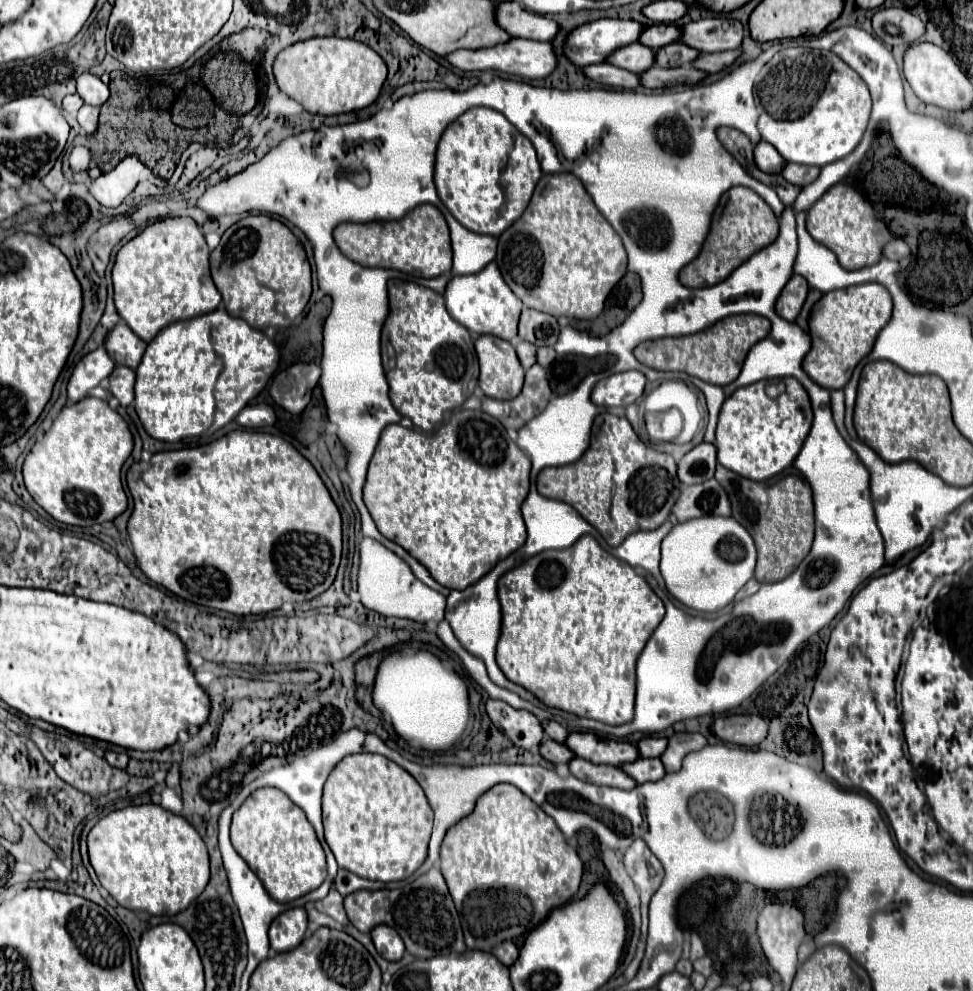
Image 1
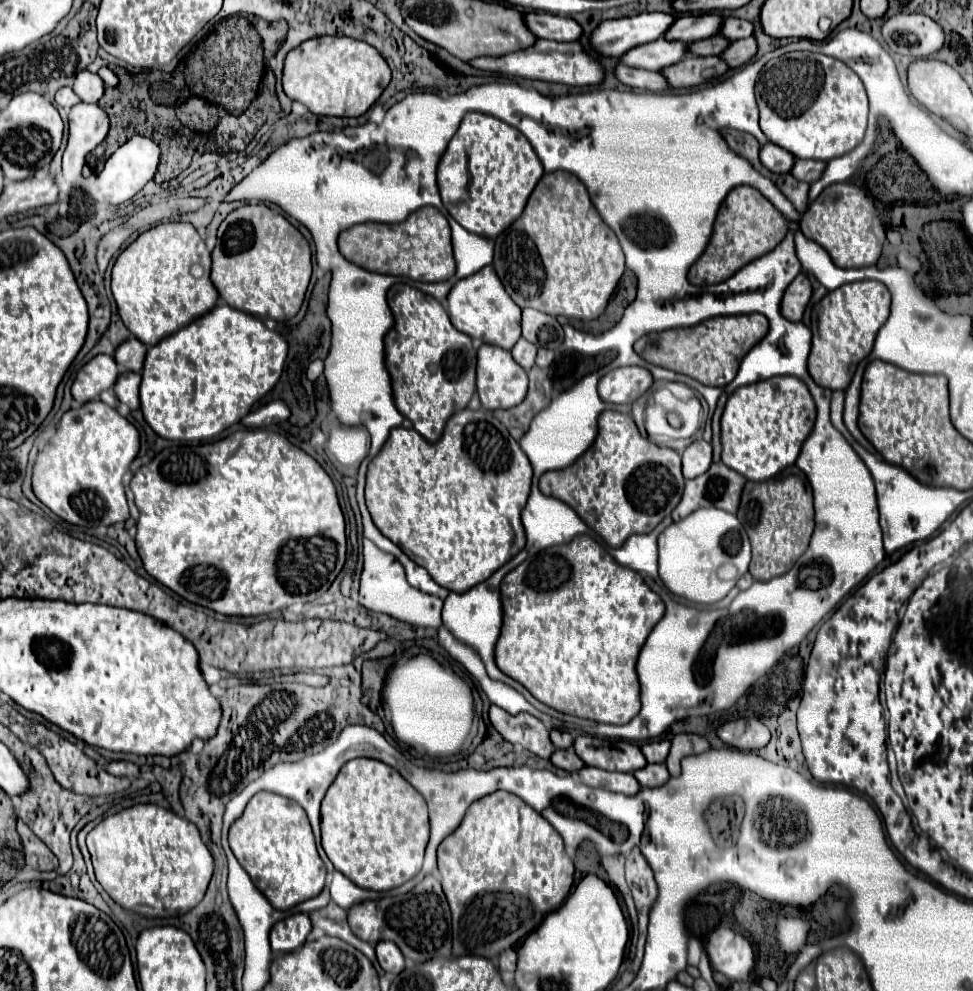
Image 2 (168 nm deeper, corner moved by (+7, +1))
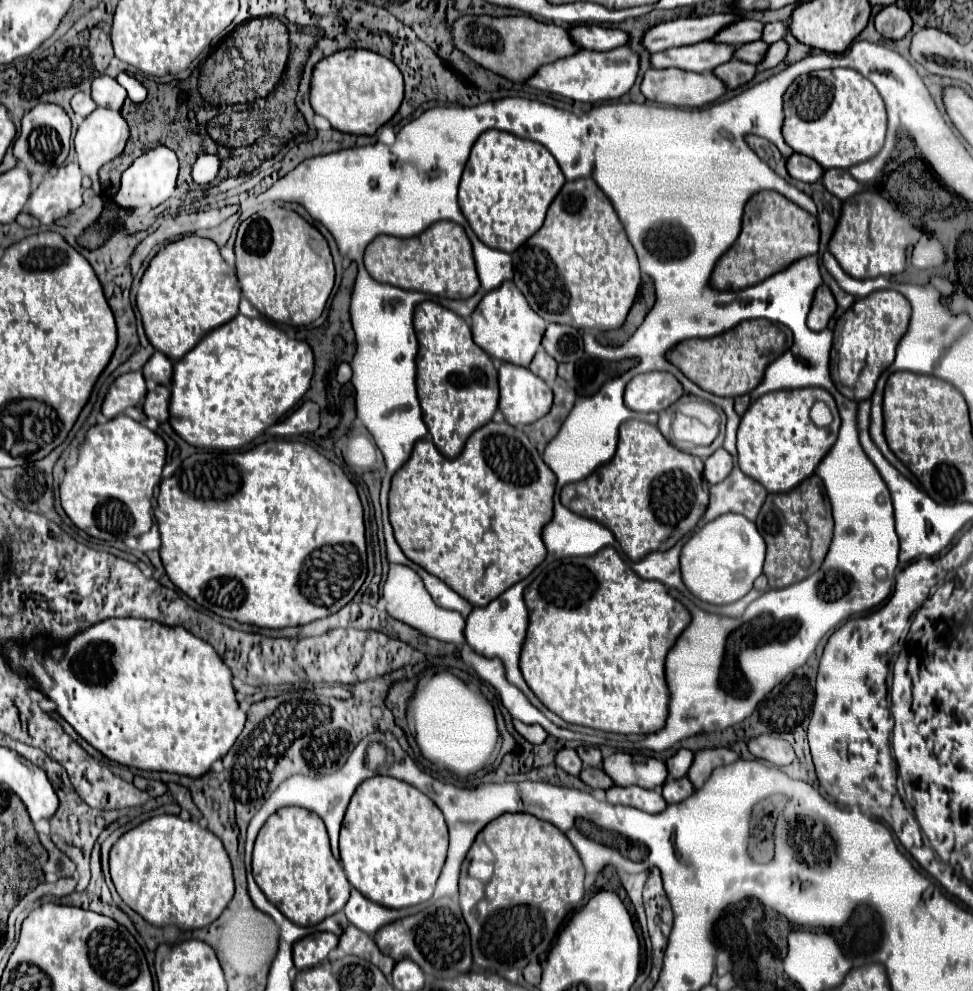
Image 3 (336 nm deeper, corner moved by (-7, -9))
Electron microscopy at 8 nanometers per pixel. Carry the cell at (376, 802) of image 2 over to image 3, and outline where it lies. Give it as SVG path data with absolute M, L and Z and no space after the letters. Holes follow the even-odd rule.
M390 776L366 780L352 796L340 830L340 862L350 884L384 908L410 908L432 898L448 852L448 828L436 804L418 788Z

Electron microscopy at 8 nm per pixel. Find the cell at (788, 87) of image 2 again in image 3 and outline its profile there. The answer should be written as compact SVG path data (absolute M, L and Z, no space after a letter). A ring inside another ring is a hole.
M834 68L834 70L818 70L800 76L784 96L784 140L786 144L804 156L814 158L822 168L850 168L854 164L866 162L874 158L882 146L886 136L886 108L880 92L874 84L862 78L856 70L850 68Z

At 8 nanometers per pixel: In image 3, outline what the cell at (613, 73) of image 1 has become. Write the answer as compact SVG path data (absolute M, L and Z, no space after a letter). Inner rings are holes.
M650 68L644 74L640 90L648 100L658 102L658 104L680 106L680 108L700 108L700 106L706 106L706 104L718 100L720 96L724 96L726 84L712 72L696 74L696 72L688 72L688 70L680 70L680 68L662 68L662 70Z

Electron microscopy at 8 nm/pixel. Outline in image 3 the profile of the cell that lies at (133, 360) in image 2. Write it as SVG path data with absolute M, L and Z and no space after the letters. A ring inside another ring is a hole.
M156 352L144 366L144 378L154 382L154 384L162 384L162 386L170 386L172 384L172 374L174 374L174 362L164 356L162 352Z

